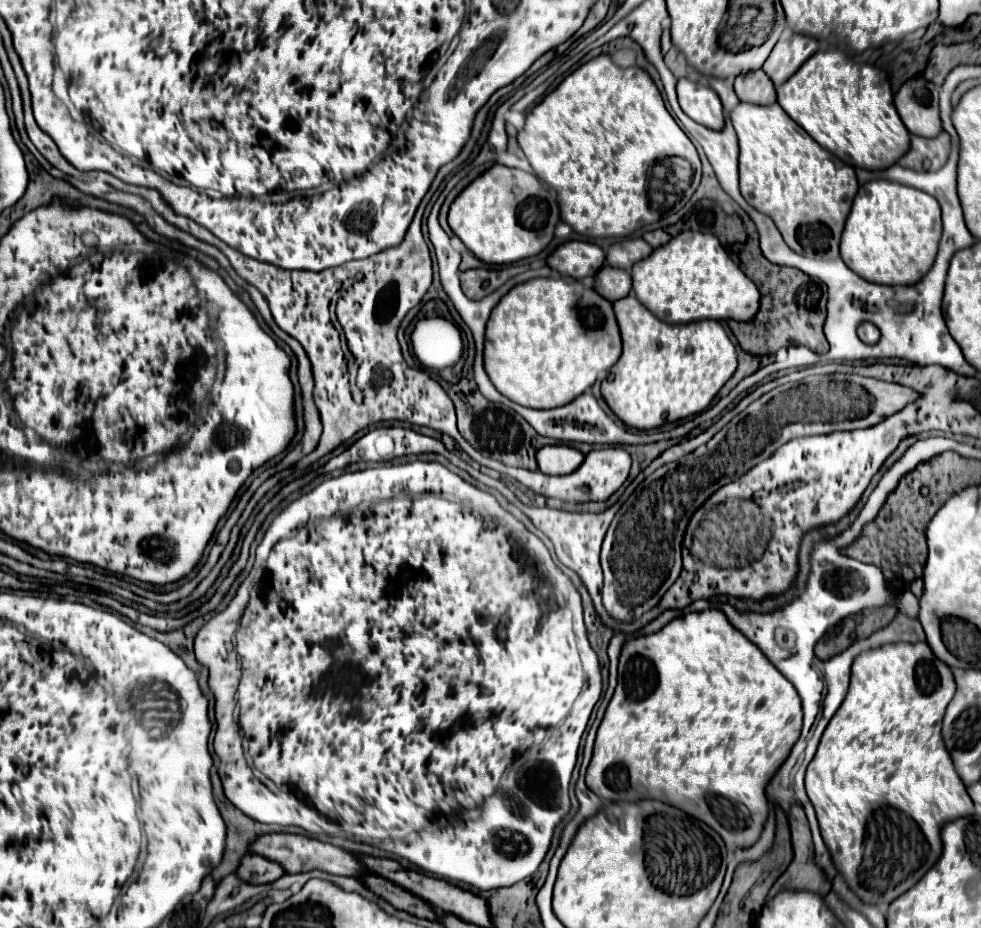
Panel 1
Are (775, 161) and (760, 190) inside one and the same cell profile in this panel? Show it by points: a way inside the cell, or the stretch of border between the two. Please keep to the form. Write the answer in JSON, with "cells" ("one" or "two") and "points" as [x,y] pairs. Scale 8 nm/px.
{"cells":"one","points":[[760,176]]}

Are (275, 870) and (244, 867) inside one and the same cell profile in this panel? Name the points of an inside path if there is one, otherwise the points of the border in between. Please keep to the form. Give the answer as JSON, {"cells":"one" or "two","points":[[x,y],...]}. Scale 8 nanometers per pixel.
{"cells":"one","points":[[270,866]]}

